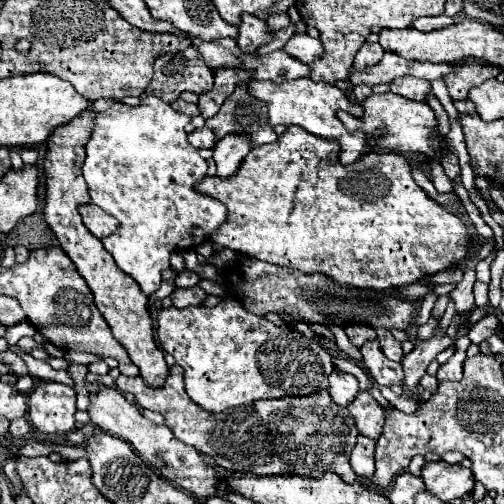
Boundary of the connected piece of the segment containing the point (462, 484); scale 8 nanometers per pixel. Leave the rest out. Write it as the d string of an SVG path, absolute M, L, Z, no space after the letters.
M444 460L438 462L424 462L422 466L422 480L426 484L426 490L434 496L438 496L444 502L450 502L454 498L462 498L468 494L474 486L472 470L460 466L460 464L448 464Z

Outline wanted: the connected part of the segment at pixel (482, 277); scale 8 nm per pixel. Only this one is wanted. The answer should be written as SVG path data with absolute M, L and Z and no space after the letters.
M492 252L490 256L481 260L476 266L476 280L489 284L491 280L490 266L495 259L496 253Z

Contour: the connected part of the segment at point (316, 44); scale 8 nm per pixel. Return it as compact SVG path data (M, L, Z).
M294 34L294 36L286 42L284 50L286 50L288 54L296 56L298 60L306 60L306 64L312 64L312 62L320 60L320 56L324 54L322 42L316 40L316 38L310 38L310 36L306 36L306 34L304 34L304 36Z

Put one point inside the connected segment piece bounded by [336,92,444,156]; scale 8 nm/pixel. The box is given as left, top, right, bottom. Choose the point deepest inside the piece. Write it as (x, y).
(406, 125)

